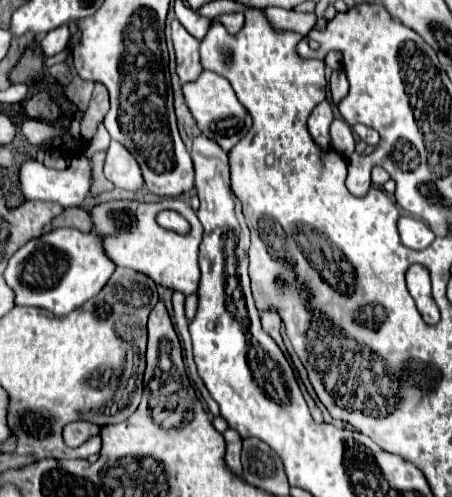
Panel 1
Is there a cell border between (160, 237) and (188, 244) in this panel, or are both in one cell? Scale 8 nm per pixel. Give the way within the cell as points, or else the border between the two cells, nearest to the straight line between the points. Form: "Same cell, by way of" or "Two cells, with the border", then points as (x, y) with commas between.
Same cell, by way of (174, 245)

